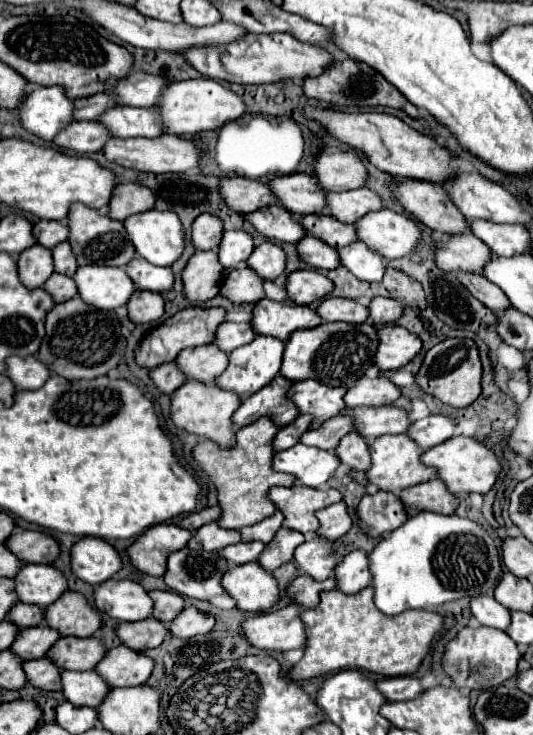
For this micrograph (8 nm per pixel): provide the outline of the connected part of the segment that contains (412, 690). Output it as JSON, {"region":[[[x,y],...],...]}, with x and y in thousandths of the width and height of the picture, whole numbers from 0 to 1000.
{"region":[[[745,920],[745,922],[719,922],[707,925],[711,941],[722,944],[722,950],[730,955],[745,955],[745,952],[775,952],[786,950],[797,936],[790,933],[790,928],[779,920]]]}

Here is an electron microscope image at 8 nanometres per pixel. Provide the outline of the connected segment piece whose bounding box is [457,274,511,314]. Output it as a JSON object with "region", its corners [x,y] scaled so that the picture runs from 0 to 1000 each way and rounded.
{"region":[[[857,373],[857,378],[869,384],[869,389],[876,389],[876,395],[902,411],[910,414],[917,422],[940,427],[944,422],[959,419],[955,405],[944,400],[944,395],[936,395],[936,389],[921,386],[910,376],[887,376],[887,373]]]}

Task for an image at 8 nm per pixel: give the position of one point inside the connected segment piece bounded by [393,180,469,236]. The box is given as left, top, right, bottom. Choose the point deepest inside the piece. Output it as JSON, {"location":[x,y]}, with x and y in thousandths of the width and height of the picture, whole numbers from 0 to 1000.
{"location":[805,276]}

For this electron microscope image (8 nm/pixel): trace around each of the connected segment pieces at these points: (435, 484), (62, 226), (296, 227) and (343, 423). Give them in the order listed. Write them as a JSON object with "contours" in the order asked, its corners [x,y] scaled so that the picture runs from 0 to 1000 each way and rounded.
{"contours":[[[[816,650],[794,656],[786,661],[771,661],[752,669],[752,680],[767,702],[779,702],[794,694],[816,694],[827,699],[850,699],[861,688],[861,678],[854,678],[831,653]]],[[[77,299],[62,307],[62,318],[69,324],[73,332],[88,335],[88,337],[103,337],[107,332],[129,327],[129,307],[122,302],[107,302],[107,299]]],[[[501,280],[493,286],[460,291],[460,299],[467,299],[493,321],[512,327],[561,332],[576,321],[565,302],[531,280]]],[[[636,566],[614,571],[602,582],[580,585],[568,590],[568,604],[576,607],[598,607],[602,612],[629,612],[644,593],[651,593],[662,585],[662,569],[659,566]]]]}

